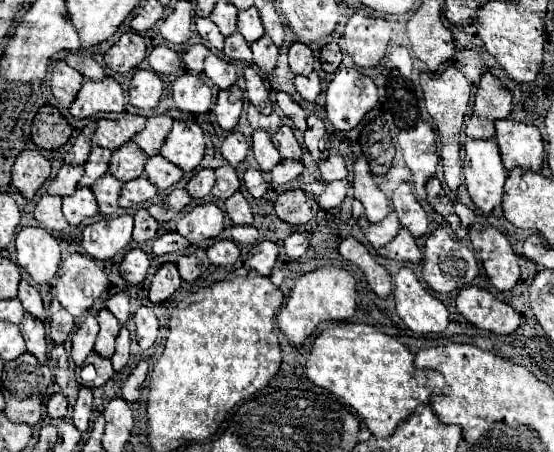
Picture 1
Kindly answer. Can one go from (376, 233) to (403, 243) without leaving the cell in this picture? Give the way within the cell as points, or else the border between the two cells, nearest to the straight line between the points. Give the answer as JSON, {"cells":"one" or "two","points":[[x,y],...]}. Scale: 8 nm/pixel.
{"cells":"two","points":[[378,249],[380,249],[382,246],[387,246],[396,237],[396,234],[398,234],[398,232],[401,230],[401,227]]}

